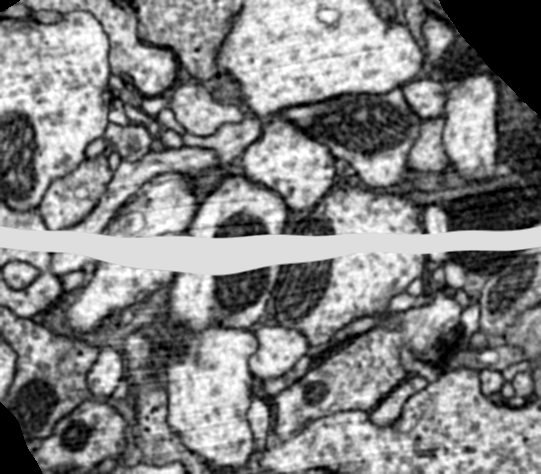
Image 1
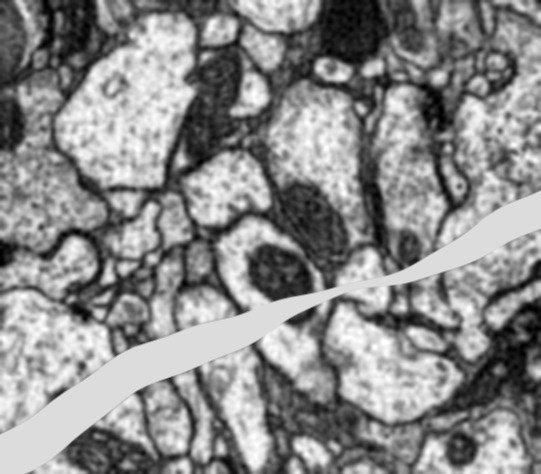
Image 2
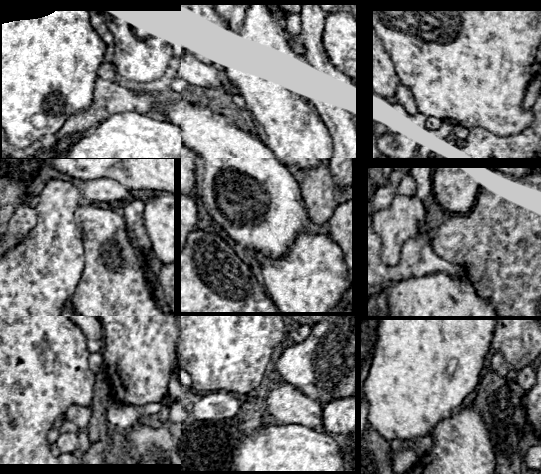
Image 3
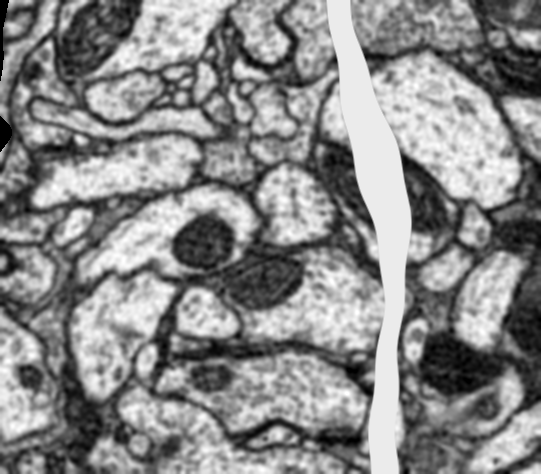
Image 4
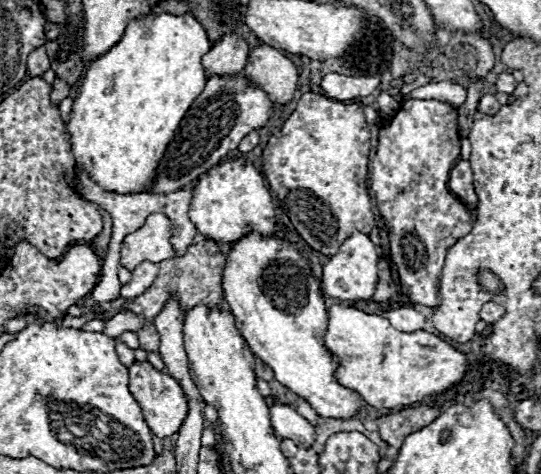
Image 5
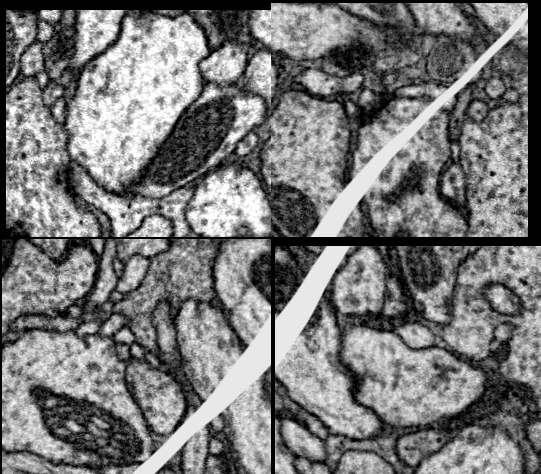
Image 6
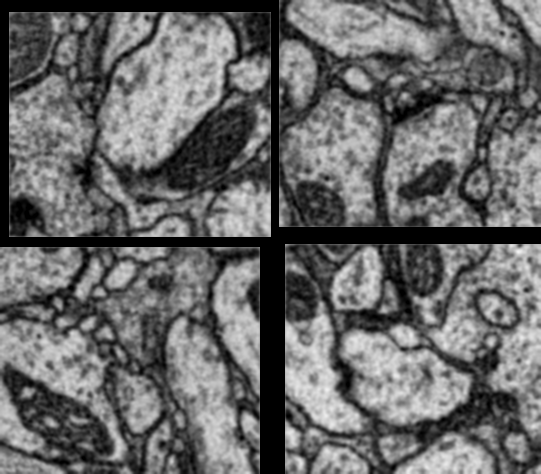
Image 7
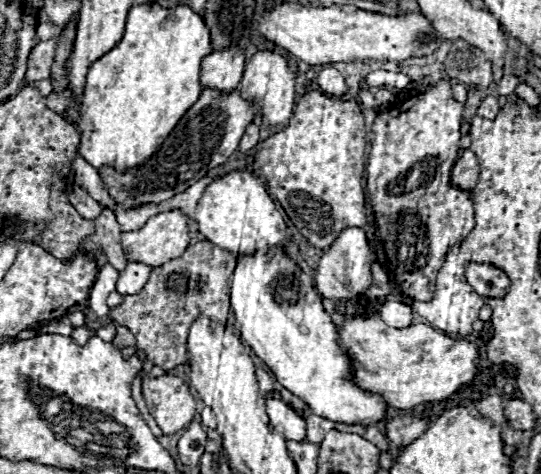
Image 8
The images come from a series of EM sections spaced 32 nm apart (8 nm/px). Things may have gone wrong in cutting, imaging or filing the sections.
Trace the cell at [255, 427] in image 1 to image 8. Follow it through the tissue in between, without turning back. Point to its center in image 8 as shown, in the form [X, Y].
[399, 316]

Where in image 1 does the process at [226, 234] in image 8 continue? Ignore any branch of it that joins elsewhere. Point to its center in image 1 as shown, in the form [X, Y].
[285, 161]

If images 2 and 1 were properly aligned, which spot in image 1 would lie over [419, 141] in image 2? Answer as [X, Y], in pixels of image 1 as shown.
[413, 354]

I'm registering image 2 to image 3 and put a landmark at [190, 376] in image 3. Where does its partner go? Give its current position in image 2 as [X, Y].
[353, 106]

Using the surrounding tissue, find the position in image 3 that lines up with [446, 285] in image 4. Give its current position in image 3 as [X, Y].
[279, 412]

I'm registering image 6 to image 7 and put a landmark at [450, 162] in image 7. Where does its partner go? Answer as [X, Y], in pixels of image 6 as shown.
[425, 162]

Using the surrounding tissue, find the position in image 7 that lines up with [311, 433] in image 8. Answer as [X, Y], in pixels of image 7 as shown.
[305, 443]

